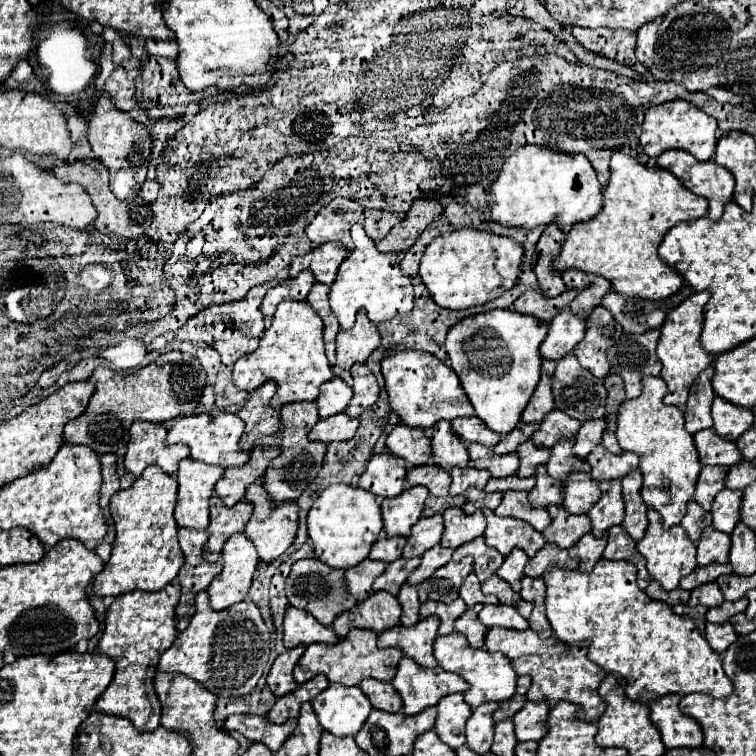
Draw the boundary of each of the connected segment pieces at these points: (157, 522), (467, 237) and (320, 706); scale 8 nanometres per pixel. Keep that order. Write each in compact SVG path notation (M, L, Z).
M149 466L129 488L119 490L111 498L109 508L111 508L111 516L115 520L117 538L115 538L109 562L105 564L103 572L99 572L93 580L93 592L97 596L121 596L131 590L153 592L153 590L165 588L169 582L175 580L175 576L179 574L179 570L185 562L183 552L179 548L179 540L177 540L177 522L173 518L175 500L177 500L177 480L173 476L169 476L167 472L163 472L159 466Z
M463 228L457 232L445 232L427 246L425 256L421 258L419 276L437 306L465 310L495 300L511 290L519 280L521 262L523 246L513 238Z
M331 684L313 700L321 726L335 736L355 736L371 712L369 698L357 686Z

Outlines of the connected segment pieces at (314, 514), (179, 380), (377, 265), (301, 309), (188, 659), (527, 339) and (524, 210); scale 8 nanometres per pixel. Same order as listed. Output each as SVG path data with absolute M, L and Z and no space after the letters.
M331 484L313 502L307 516L307 528L309 528L309 538L313 540L315 546L317 560L329 564L331 568L341 568L341 570L353 568L369 556L371 546L377 542L383 530L383 518L377 496L357 486Z
M167 352L131 374L121 374L99 366L93 372L93 378L97 390L87 410L79 418L67 422L65 442L89 446L97 454L123 452L129 442L129 428L133 420L167 422L177 416L195 414L201 392L207 384L207 374L199 360L185 352Z
M355 224L351 228L351 238L355 242L355 250L341 264L329 292L331 310L337 316L341 330L349 330L355 324L355 314L361 308L367 310L367 316L373 324L387 322L393 316L409 314L413 310L413 284L407 276L403 276L397 264L397 254L379 252L375 248L375 242L361 228L361 224Z
M283 300L273 316L271 326L265 330L259 348L235 362L233 380L239 390L253 392L263 382L275 380L277 394L271 400L271 406L279 410L287 402L317 400L319 386L333 378L333 370L327 362L323 350L323 322L305 300Z
M207 590L195 598L195 616L189 626L175 638L173 646L161 656L157 670L179 672L205 684L217 696L245 696L265 674L273 634L265 626L255 602L237 602L225 610L213 610Z
M489 310L477 316L469 316L463 318L461 322L457 322L445 340L445 348L447 348L447 356L451 362L451 368L457 372L463 390L467 392L475 414L497 434L509 434L521 420L521 412L525 410L539 378L541 378L541 352L539 346L545 340L549 332L549 324L533 318L533 316L525 316L519 312L511 312L511 310Z
M525 146L513 152L499 178L489 188L489 206L495 222L515 228L535 226L573 226L593 220L603 208L603 194L591 162L583 154L563 154L551 148Z

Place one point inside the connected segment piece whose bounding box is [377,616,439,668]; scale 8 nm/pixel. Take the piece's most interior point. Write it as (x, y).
(416, 642)

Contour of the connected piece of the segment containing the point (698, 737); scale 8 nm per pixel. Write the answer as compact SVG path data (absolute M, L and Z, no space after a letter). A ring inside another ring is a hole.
M669 694L651 704L651 722L659 728L667 748L701 748L703 732L697 720L679 710L683 696Z

